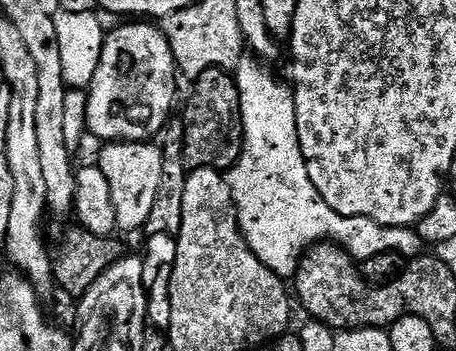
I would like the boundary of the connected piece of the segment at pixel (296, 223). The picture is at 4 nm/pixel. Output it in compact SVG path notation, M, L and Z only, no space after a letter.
M255 58L240 60L239 67L234 69L235 84L239 87L241 102L241 118L243 119L243 153L231 168L226 169L227 185L233 194L233 202L239 219L239 229L247 245L279 276L291 278L296 275L301 253L310 251L315 244L331 241L344 249L356 262L362 262L374 255L386 252L398 252L406 258L414 258L424 251L425 245L418 231L410 228L390 228L369 218L342 216L317 194L317 186L313 186L313 178L309 178L307 159L303 157L301 142L297 138L297 114L295 98L290 87L287 88L270 72L266 63Z

